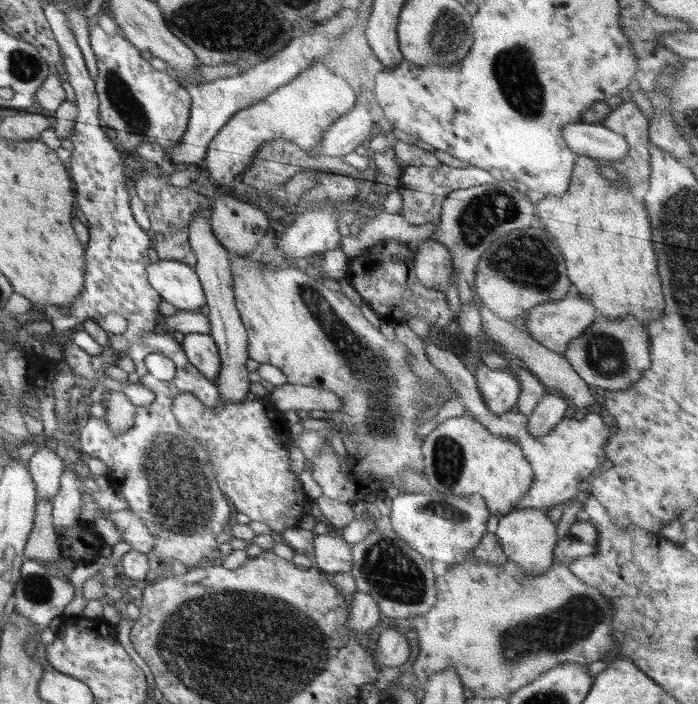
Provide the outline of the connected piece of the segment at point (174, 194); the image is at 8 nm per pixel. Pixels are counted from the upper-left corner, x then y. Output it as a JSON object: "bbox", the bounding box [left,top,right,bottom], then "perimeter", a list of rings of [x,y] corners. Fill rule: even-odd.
{"bbox":[134,159,212,267],"perimeter":[[[166,159],[166,164],[156,167],[163,174],[161,178],[150,173],[147,175],[145,172],[145,176],[136,181],[134,190],[136,190],[136,197],[142,199],[151,222],[151,229],[156,234],[155,250],[159,260],[179,260],[194,267],[197,260],[189,243],[190,223],[195,212],[199,210],[210,210],[211,212],[212,200],[189,187],[172,186],[167,182],[167,176],[176,172],[174,164],[170,166],[168,161]]]}

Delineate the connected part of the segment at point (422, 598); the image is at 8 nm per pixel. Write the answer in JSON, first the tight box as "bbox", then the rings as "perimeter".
{"bbox":[351,528,436,618],"perimeter":[[[376,528],[358,544],[351,545],[352,570],[358,591],[368,593],[382,614],[390,618],[410,618],[425,612],[436,602],[432,562],[418,554],[393,531]]]}

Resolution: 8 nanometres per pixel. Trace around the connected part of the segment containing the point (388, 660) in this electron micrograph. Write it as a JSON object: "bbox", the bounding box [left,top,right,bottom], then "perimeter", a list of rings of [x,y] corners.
{"bbox":[375,629,410,666],"perimeter":[[[386,629],[379,634],[375,658],[383,666],[400,666],[404,664],[410,654],[408,639],[404,633],[394,629]]]}

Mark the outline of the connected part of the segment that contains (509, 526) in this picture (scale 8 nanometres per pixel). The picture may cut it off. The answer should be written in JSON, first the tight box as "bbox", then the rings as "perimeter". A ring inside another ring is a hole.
{"bbox":[494,508,557,577],"perimeter":[[[523,508],[511,510],[503,516],[494,533],[505,550],[507,561],[516,564],[520,571],[531,577],[544,574],[553,562],[553,550],[557,544],[557,528],[544,509]]]}

